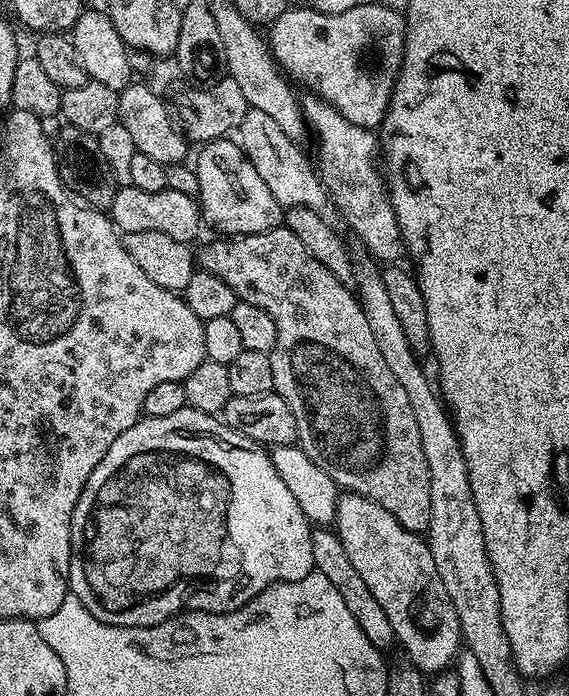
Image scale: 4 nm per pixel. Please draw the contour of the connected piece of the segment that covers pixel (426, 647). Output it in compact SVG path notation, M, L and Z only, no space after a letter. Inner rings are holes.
M344 492L341 495L340 501L336 504L334 531L339 536L342 546L346 546L346 554L350 558L354 570L358 570L359 576L366 582L366 587L374 593L374 598L378 598L382 610L386 610L386 618L390 618L390 626L394 626L394 634L399 647L404 647L405 654L412 659L409 660L411 667L419 668L425 674L439 674L451 669L453 667L452 659L455 658L456 651L462 648L460 623L458 622L458 614L454 614L454 602L450 602L450 594L446 594L446 586L442 586L442 578L438 578L438 570L434 567L434 558L430 555L427 539L423 535L406 530L406 526L402 526L402 522L398 522L398 518L394 518L394 514L390 514L390 510L382 510L382 506L378 506L378 502L370 502L370 498L366 498L357 492Z

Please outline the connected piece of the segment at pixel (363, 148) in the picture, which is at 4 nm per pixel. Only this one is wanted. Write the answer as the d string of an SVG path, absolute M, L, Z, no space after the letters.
M315 94L305 95L302 100L304 119L307 127L312 128L320 135L320 153L314 156L314 163L319 171L320 180L324 183L324 189L328 191L328 198L333 209L340 211L340 216L352 227L353 232L368 246L380 260L384 262L396 262L401 255L405 255L404 239L398 226L398 218L394 214L392 200L388 196L388 185L385 173L382 171L382 149L378 143L375 131L354 126L332 104L321 100Z

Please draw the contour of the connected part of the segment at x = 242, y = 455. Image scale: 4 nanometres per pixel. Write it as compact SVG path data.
M187 407L178 410L178 414L166 414L166 418L144 416L137 424L130 426L130 430L126 430L126 434L114 438L114 446L110 446L110 450L106 450L102 462L98 462L98 466L90 474L90 478L74 506L74 514L72 515L72 557L70 558L70 570L68 571L68 586L71 595L80 599L80 607L88 613L89 617L98 618L102 622L114 626L154 626L158 622L166 622L171 616L177 616L179 612L186 611L233 612L242 606L246 606L246 602L250 602L250 598L254 598L262 590L269 588L271 584L279 584L281 580L298 582L298 578L306 578L306 574L314 571L316 563L314 562L314 550L312 549L312 529L313 525L309 524L306 514L302 514L302 506L298 506L294 494L290 494L286 482L282 482L282 478L278 476L278 470L274 468L269 449L265 445L246 438L246 434L238 434L238 430L234 430L229 424L225 424L219 415L211 412L203 412Z

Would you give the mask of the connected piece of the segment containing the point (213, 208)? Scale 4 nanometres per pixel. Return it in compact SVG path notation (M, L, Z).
M225 138L223 140L211 140L209 144L199 149L196 160L194 156L194 167L198 174L198 190L200 195L198 203L202 213L202 220L205 225L213 228L213 233L224 238L233 236L249 236L250 234L262 234L266 230L274 230L285 223L286 209L280 205L278 198L270 194L266 182L258 175L258 170L248 160L248 155L240 147L235 139Z

